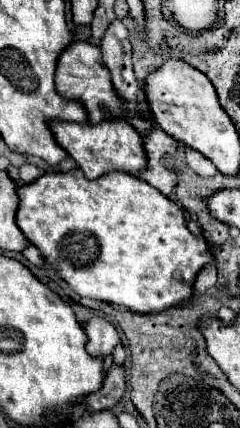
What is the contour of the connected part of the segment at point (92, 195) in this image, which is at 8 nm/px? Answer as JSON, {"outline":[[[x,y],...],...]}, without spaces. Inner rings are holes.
{"outline":[[[80,169],[46,173],[34,183],[20,187],[18,197],[18,227],[80,297],[114,303],[134,313],[160,313],[190,303],[198,273],[214,263],[208,239],[188,229],[186,211],[134,175],[120,175],[114,171],[112,175],[88,181]]]}

